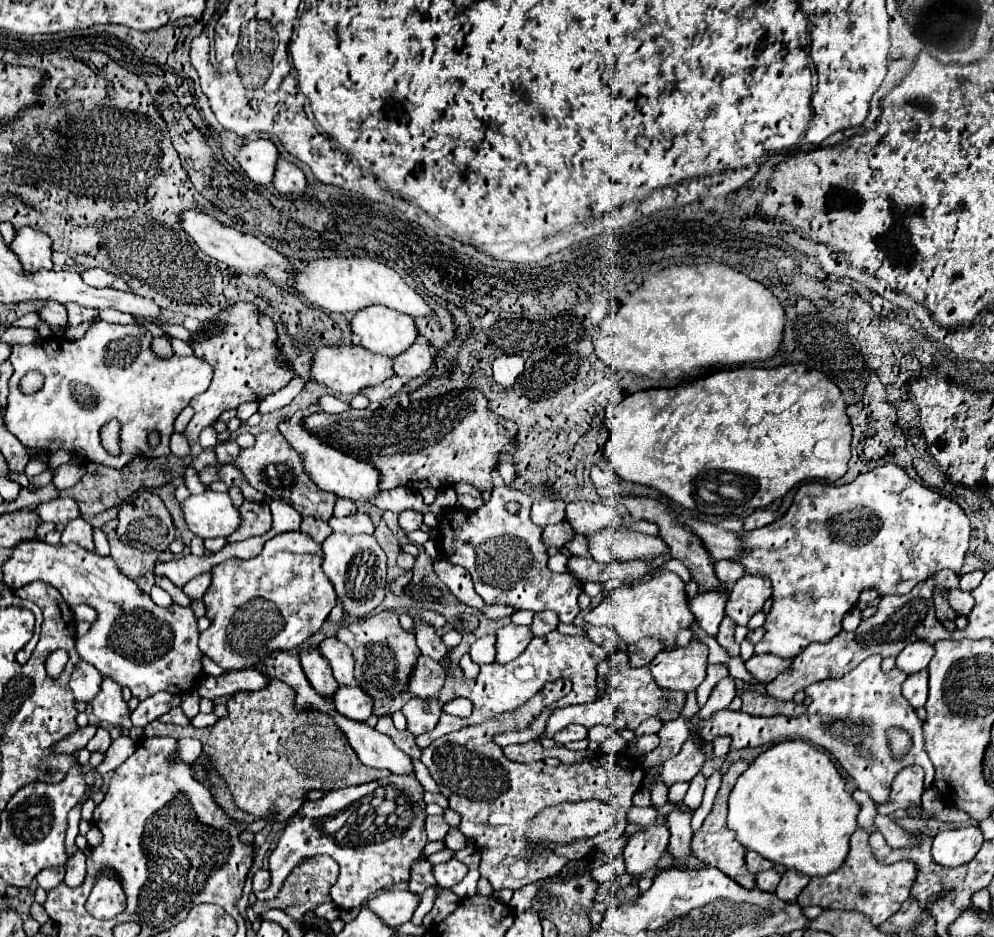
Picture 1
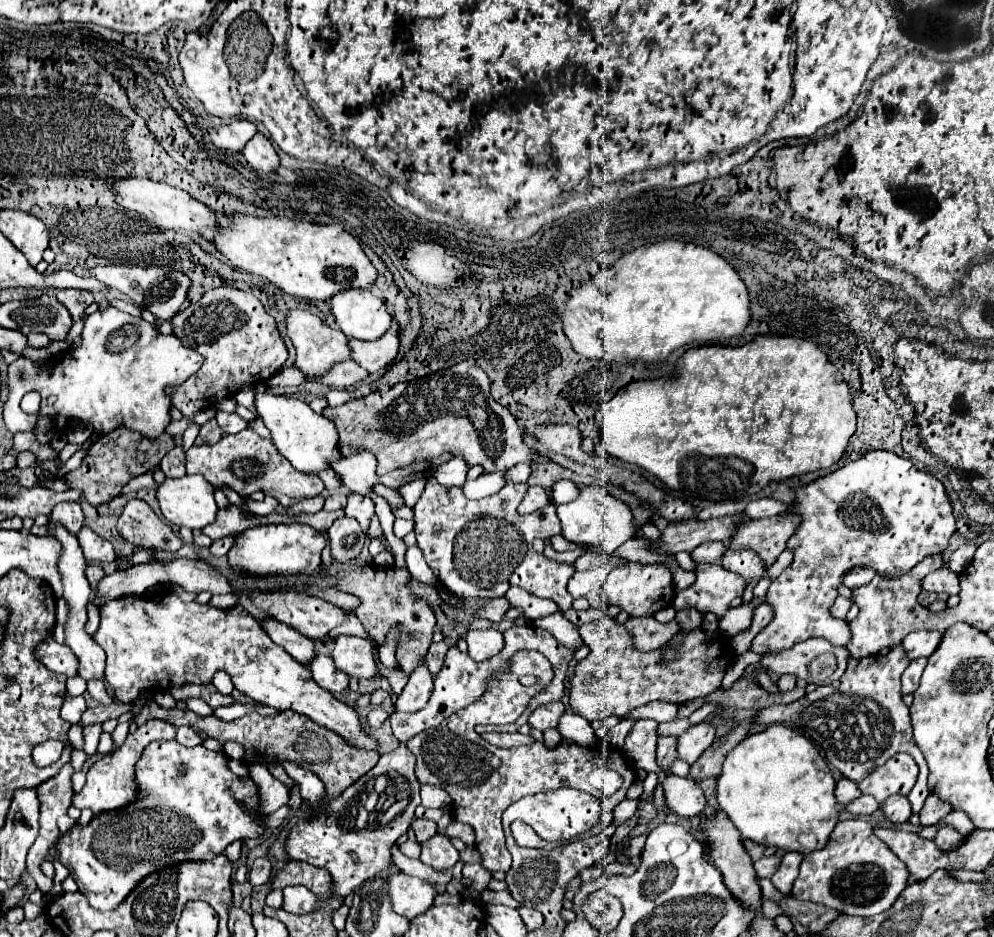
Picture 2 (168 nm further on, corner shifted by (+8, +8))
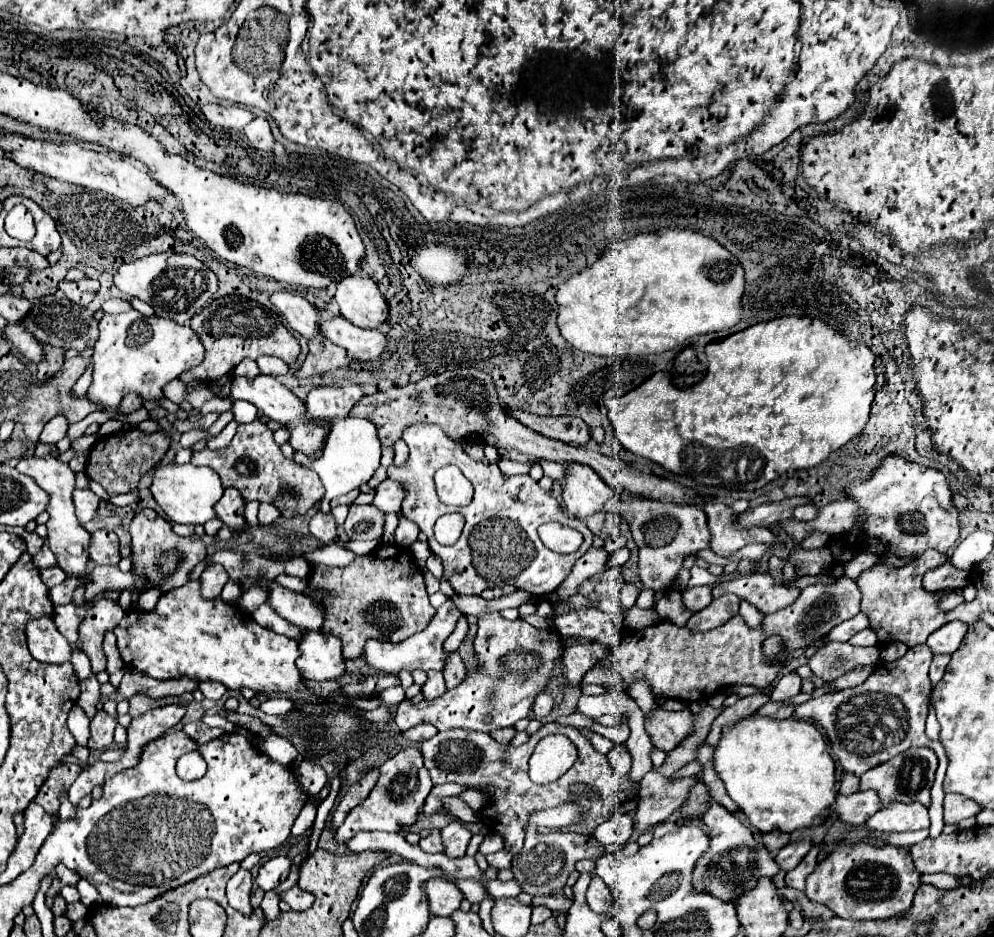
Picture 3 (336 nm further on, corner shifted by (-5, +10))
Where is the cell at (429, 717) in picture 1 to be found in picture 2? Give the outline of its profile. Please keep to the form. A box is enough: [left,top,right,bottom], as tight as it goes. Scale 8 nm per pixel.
[394,665,432,713]

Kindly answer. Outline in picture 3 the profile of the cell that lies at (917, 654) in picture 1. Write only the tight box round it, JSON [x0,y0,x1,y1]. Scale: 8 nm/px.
[927,621,967,653]

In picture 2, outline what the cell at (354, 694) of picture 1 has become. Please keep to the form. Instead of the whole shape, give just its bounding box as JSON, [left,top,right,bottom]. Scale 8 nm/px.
[308,653,348,693]

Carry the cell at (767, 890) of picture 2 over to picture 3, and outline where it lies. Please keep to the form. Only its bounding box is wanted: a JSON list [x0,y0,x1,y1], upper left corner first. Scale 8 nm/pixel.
[693,803,779,903]

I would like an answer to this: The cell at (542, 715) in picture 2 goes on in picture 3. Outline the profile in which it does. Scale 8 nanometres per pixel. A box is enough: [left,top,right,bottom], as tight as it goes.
[533,693,555,717]

